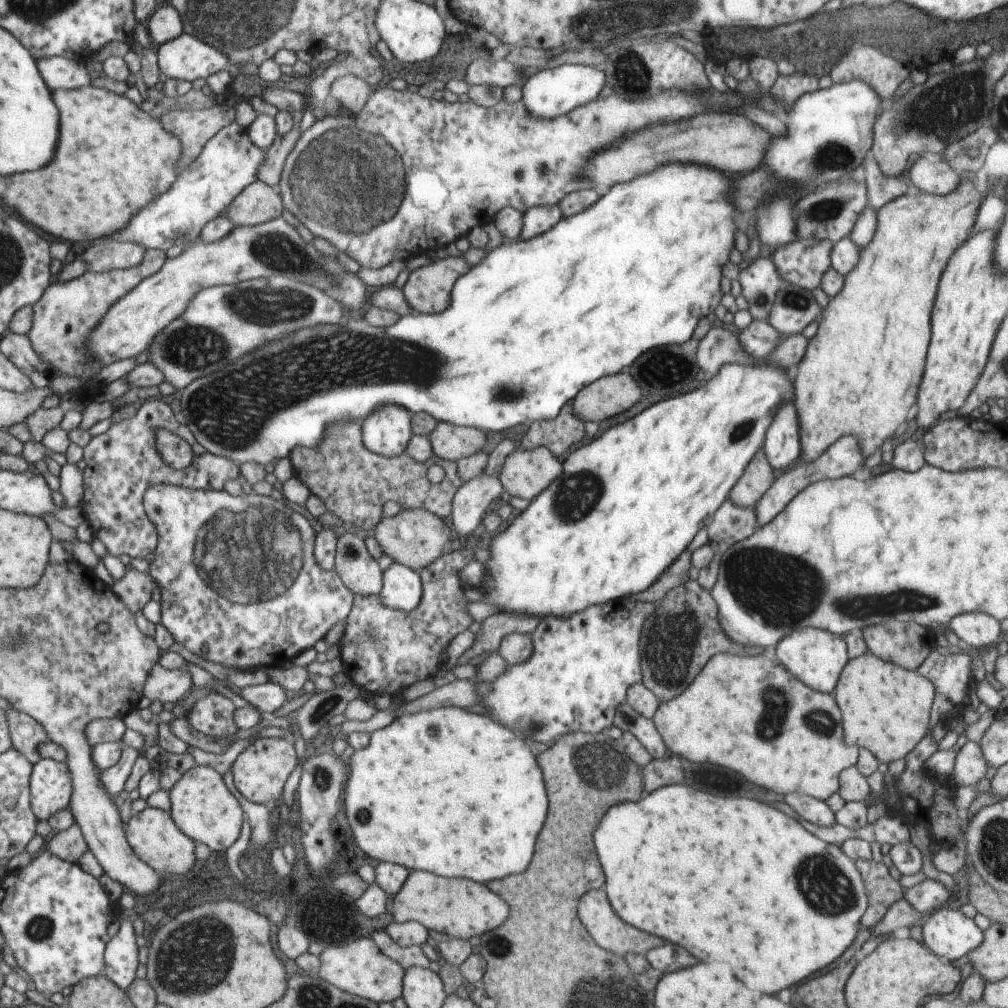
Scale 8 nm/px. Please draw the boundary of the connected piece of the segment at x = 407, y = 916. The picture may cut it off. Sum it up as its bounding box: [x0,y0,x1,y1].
[392,871,508,940]

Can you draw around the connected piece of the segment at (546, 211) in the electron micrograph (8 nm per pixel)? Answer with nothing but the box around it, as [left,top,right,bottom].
[519,204,562,241]

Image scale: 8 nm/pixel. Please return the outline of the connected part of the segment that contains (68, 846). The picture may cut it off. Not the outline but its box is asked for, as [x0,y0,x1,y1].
[45,823,88,863]

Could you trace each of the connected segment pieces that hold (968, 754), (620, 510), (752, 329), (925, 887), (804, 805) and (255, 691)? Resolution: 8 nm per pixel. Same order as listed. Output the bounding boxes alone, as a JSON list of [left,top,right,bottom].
[[952,741,988,787],[482,365,795,619],[739,320,782,358],[905,878,952,916],[784,793,836,826],[240,683,286,712]]

